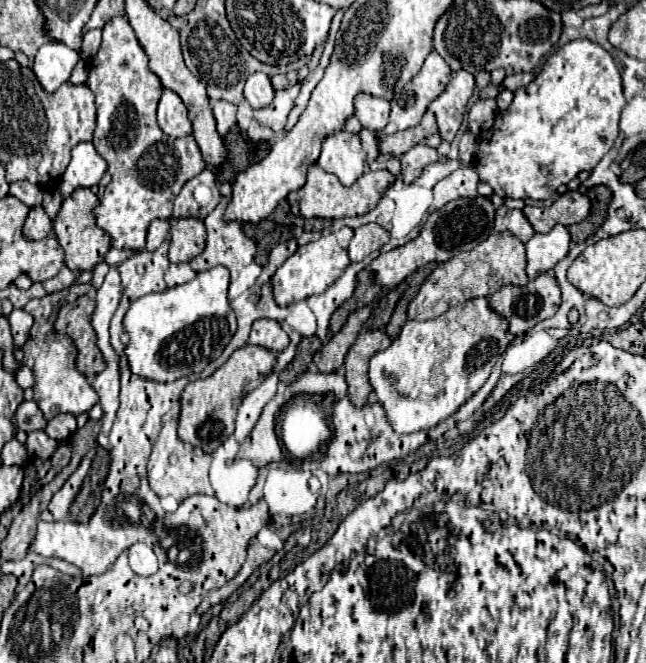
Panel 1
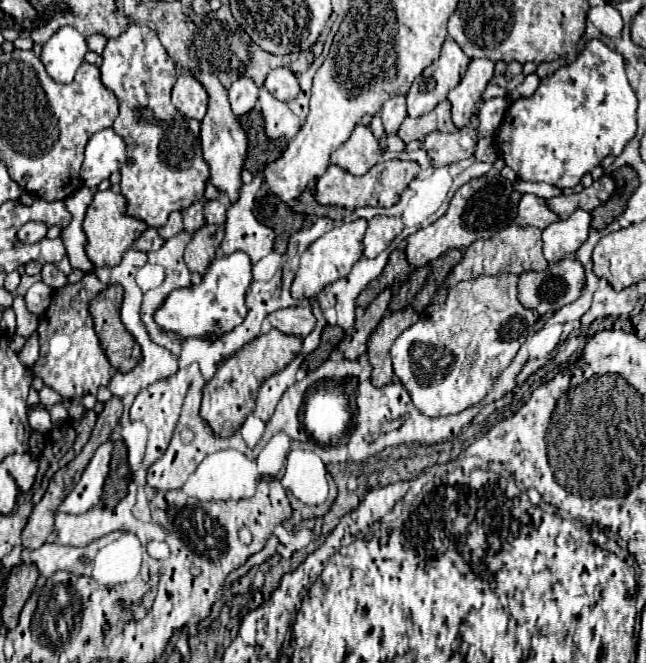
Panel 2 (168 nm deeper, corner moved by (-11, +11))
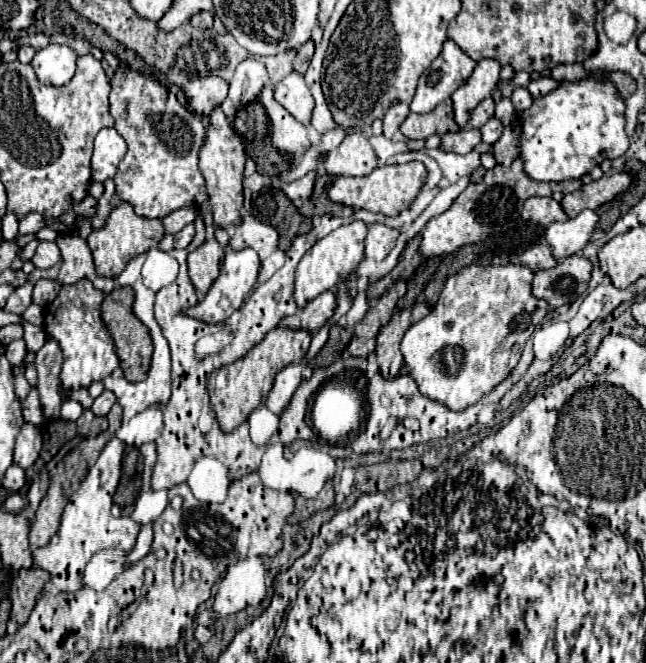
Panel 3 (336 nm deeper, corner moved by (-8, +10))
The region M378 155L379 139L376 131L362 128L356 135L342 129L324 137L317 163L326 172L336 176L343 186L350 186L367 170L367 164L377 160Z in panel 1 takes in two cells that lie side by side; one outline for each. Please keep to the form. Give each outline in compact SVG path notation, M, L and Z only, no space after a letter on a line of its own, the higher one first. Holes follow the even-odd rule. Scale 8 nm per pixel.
M362 128L357 135L360 137L360 143L365 154L367 154L366 164L376 161L379 155L379 139L376 131Z
M342 129L324 137L317 163L343 186L350 186L367 170L366 161L360 137Z

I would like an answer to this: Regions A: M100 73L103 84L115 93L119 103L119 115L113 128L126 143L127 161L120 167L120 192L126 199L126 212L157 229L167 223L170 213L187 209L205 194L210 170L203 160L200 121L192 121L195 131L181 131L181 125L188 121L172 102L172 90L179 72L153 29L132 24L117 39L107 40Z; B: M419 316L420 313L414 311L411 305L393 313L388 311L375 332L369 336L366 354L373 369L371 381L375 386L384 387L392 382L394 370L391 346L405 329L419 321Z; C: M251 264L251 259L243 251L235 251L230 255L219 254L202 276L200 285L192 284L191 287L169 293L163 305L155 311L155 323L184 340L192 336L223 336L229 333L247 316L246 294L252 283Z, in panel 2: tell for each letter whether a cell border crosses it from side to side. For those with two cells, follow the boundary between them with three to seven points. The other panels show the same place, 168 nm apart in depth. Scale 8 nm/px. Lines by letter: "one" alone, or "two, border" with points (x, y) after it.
A: one
B: one
C: one

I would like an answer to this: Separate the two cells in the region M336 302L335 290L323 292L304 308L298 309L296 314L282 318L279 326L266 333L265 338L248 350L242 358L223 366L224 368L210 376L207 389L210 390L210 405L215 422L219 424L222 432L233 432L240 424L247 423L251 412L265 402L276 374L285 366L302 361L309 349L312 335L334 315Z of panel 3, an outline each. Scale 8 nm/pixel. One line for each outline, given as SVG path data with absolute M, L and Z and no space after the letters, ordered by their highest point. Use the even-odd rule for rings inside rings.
M335 290L323 292L320 296L308 302L304 308L298 309L296 314L282 318L279 326L291 328L291 330L305 330L314 335L329 318L332 318L337 306L336 302Z
M278 326L268 333L242 358L223 366L214 372L208 380L210 390L210 405L213 409L215 422L224 433L233 432L240 424L247 423L252 411L265 402L268 392L274 383L274 377L282 368L299 363L308 351L312 335L305 330L291 330Z

